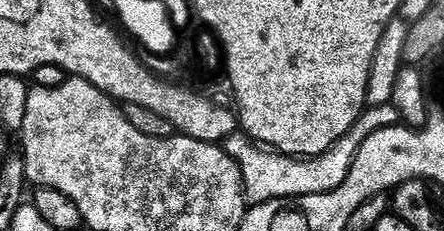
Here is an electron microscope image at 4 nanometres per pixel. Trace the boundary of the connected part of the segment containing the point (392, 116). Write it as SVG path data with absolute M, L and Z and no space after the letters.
M390 105L387 107L368 107L354 125L326 153L311 157L282 155L279 151L265 149L243 133L231 135L222 146L227 155L240 166L244 178L244 198L249 204L269 203L275 199L290 199L298 195L317 195L338 189L350 173L350 165L366 137L378 133L378 129L394 127L400 123L400 114Z

